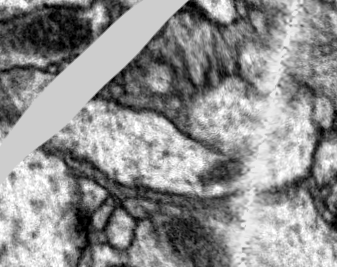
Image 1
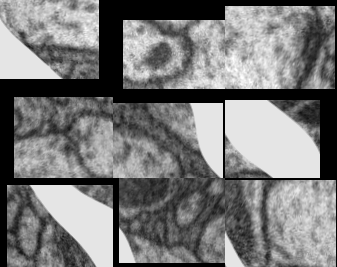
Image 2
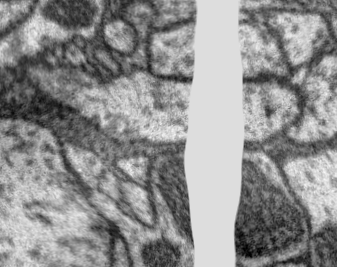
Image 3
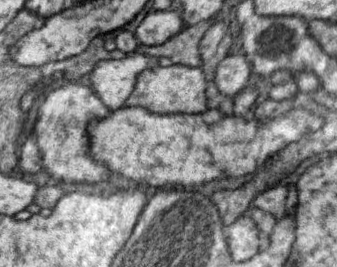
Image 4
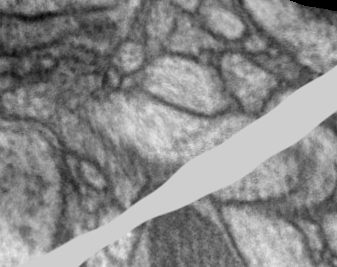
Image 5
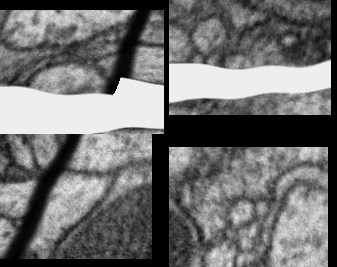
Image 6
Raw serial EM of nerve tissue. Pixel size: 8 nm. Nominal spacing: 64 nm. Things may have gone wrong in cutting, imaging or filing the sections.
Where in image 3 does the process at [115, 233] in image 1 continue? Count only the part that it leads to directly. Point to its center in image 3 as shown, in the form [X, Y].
[137, 196]

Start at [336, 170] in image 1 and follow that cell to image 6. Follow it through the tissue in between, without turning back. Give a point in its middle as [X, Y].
[19, 153]

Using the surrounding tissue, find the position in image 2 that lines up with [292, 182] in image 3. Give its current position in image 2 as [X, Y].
[269, 201]

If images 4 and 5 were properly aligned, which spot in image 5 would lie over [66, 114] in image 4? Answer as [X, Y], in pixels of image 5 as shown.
[315, 160]

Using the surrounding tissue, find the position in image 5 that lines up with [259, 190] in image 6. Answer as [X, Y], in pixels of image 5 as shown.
[72, 146]

